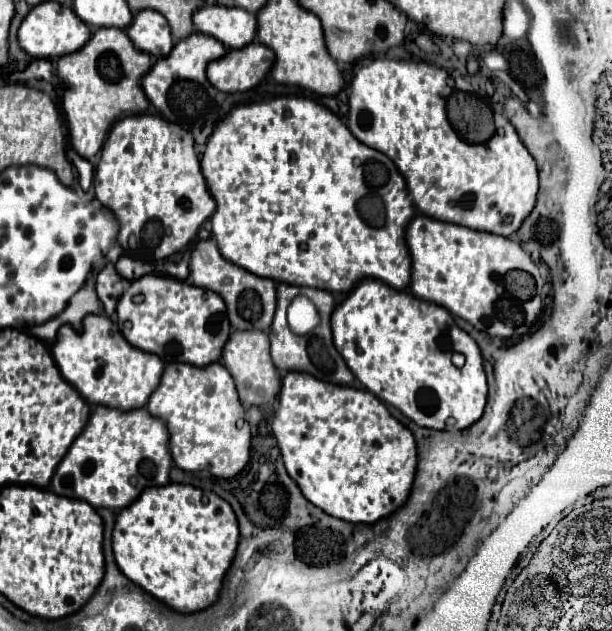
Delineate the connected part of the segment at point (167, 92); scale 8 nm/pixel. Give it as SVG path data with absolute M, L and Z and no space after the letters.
M194 32L186 40L180 40L174 50L166 58L158 58L156 64L150 68L150 72L142 78L142 88L148 96L148 100L160 110L162 118L168 122L180 124L186 130L192 130L192 126L198 120L208 120L218 108L218 90L208 82L206 78L206 66L212 60L222 58L228 52L228 48L214 40L212 36Z

